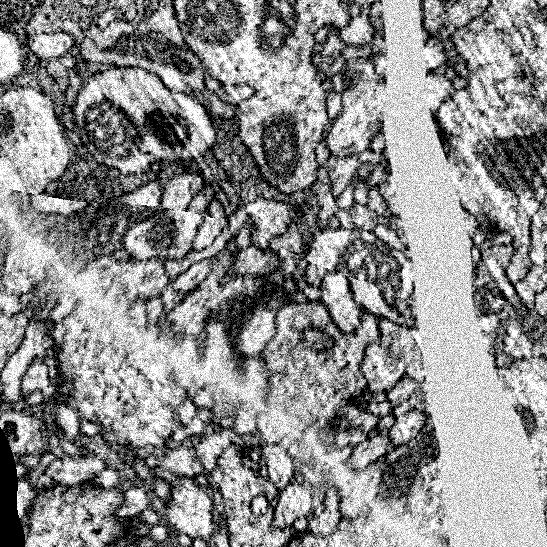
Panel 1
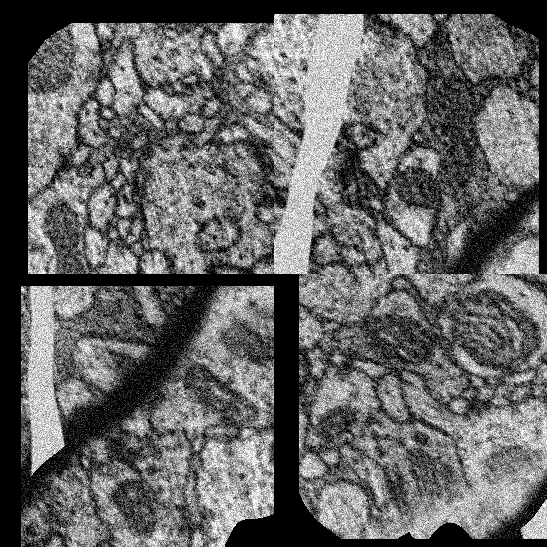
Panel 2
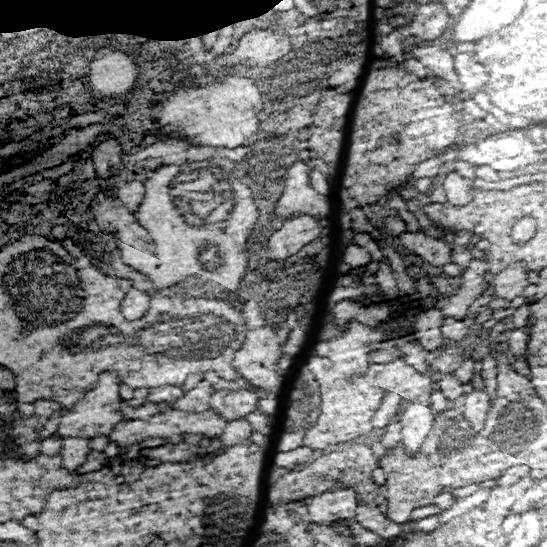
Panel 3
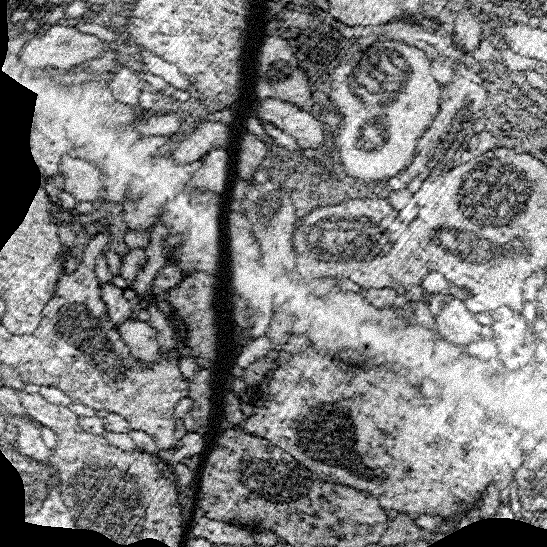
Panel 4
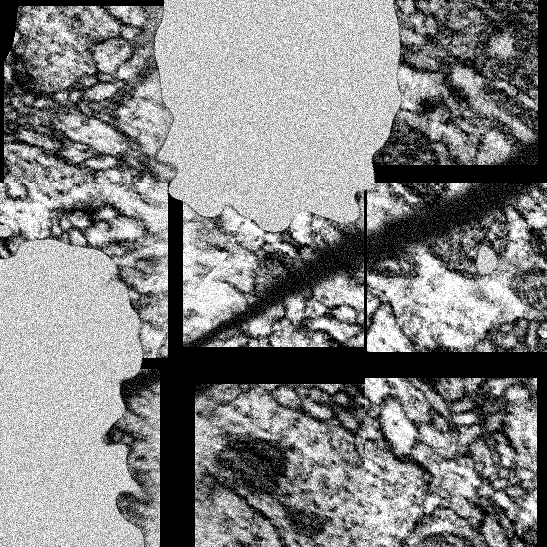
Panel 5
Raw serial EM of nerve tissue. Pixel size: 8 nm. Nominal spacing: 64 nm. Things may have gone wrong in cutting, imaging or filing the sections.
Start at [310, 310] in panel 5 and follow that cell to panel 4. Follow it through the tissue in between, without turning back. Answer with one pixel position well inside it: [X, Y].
[382, 299]

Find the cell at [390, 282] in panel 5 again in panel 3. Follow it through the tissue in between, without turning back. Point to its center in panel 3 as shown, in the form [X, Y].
[11, 318]

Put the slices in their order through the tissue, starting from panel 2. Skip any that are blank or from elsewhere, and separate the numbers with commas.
2, 1, 4, 3, 5

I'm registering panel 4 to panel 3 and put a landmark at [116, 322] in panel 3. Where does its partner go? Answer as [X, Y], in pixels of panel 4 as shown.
[423, 226]

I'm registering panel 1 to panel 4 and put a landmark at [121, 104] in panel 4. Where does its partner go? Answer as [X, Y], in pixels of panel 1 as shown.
[231, 447]

